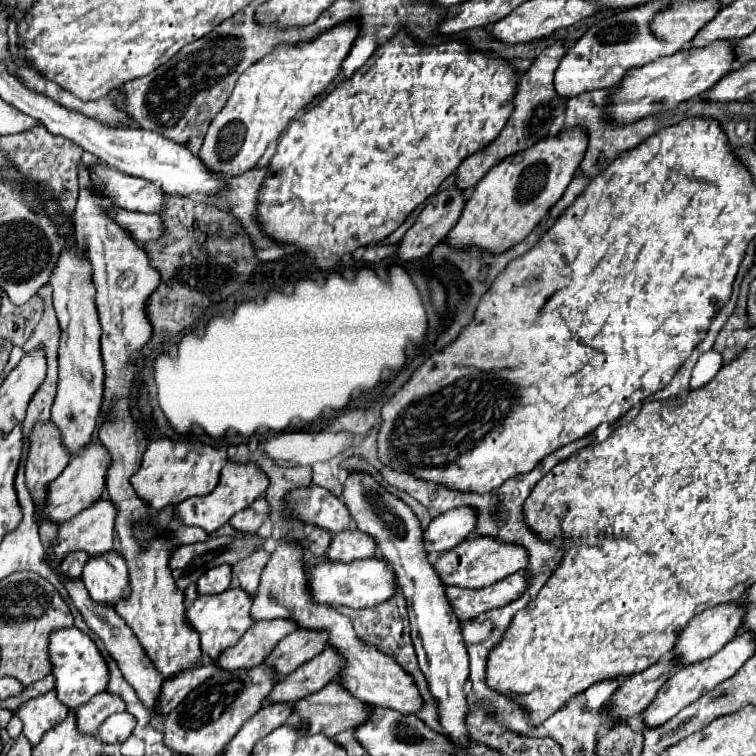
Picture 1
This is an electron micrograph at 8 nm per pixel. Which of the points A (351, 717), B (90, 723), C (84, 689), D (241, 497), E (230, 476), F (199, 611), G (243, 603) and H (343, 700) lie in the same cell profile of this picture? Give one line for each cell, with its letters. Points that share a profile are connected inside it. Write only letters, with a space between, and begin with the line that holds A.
A H
B
C
D E
F G

